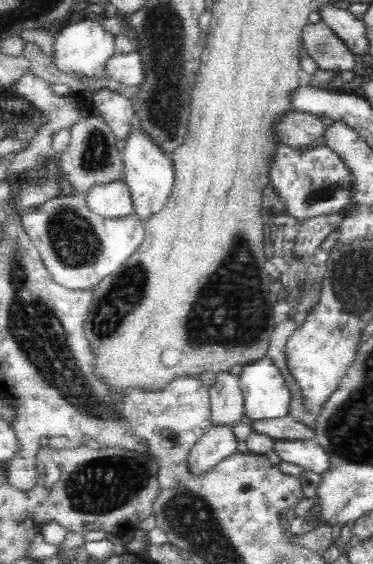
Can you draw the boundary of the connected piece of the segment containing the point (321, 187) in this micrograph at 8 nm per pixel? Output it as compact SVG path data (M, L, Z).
M285 144L279 146L270 172L270 183L285 199L289 214L299 221L329 213L341 213L348 203L351 174L345 163L324 144L309 148L292 148Z

